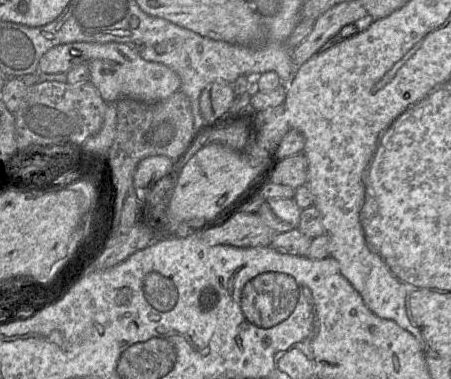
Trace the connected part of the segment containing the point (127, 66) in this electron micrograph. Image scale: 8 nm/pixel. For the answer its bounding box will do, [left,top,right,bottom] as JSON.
[38,42,180,103]

